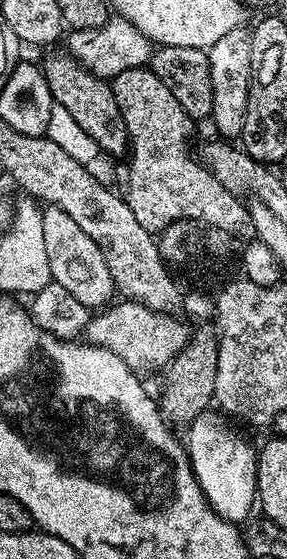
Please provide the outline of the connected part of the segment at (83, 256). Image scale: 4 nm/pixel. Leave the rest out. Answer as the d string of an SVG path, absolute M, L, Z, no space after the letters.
M45 206L41 219L43 244L47 244L47 264L51 264L52 281L61 285L79 304L88 308L108 307L114 301L115 289L107 263L95 240L87 232L83 232L58 206Z

